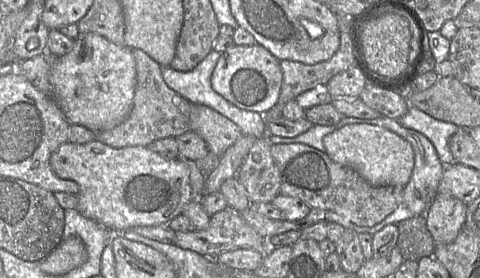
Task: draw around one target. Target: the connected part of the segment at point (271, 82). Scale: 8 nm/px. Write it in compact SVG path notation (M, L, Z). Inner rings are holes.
M256 42L254 45L234 45L221 53L211 76L211 86L214 91L239 108L267 113L278 101L282 79L280 61L268 49Z

